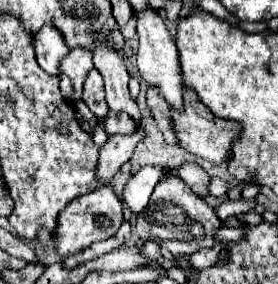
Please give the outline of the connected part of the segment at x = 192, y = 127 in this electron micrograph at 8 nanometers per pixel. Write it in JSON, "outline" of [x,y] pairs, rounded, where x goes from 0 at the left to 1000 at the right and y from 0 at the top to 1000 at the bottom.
{"outline":[[[665,310],[658,317],[658,359],[665,373],[651,387],[608,387],[608,415],[637,479],[637,500],[651,521],[665,521],[673,535],[723,549],[752,570],[809,570],[831,556],[831,514],[838,514],[838,486],[860,479],[867,437],[838,430],[838,423],[809,423],[809,415],[781,415],[766,394],[752,394],[752,380],[709,345],[701,317]]]}

